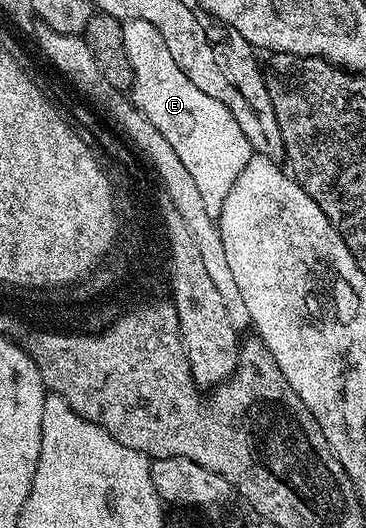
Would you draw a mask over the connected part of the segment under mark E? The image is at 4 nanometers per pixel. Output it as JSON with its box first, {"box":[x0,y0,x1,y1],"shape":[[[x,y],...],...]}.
{"box":[123,19,253,218],"shape":[[[133,19],[123,22],[123,34],[125,35],[125,55],[129,55],[129,63],[133,67],[133,83],[129,90],[129,96],[135,102],[136,107],[169,139],[173,151],[177,151],[177,159],[185,163],[185,171],[193,175],[193,183],[197,183],[197,191],[201,191],[201,200],[209,211],[209,215],[218,218],[219,209],[225,203],[225,195],[229,195],[229,187],[237,183],[237,175],[245,171],[245,163],[253,156],[252,145],[245,135],[245,131],[238,126],[237,119],[230,113],[229,107],[218,102],[210,95],[205,95],[201,87],[196,87],[189,75],[177,67],[173,55],[169,55],[169,47],[165,47],[165,39],[161,39],[161,31],[153,27],[145,19]]]}

